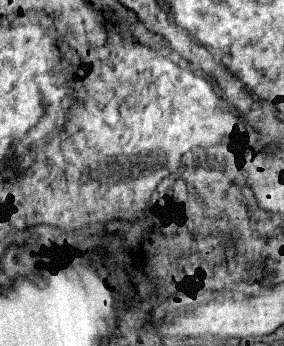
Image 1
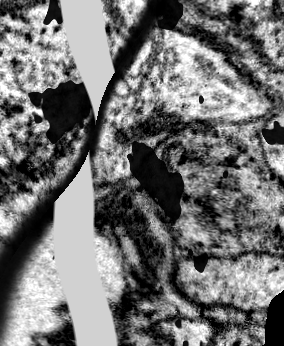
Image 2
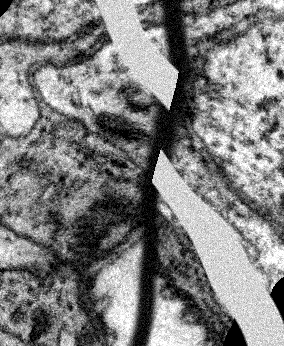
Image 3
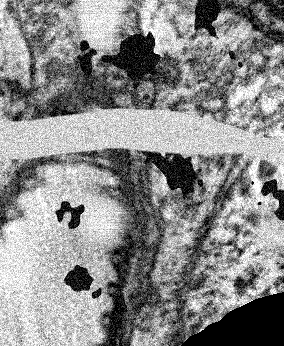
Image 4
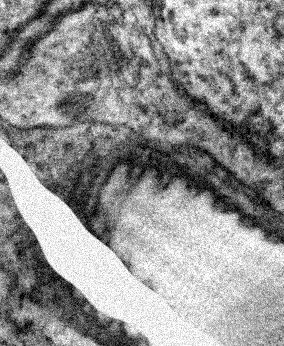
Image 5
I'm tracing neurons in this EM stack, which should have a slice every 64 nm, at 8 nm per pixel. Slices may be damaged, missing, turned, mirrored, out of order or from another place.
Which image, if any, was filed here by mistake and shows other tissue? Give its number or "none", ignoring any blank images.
none

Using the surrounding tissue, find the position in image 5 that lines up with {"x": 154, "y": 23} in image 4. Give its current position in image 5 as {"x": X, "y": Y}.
{"x": 22, "y": 112}

